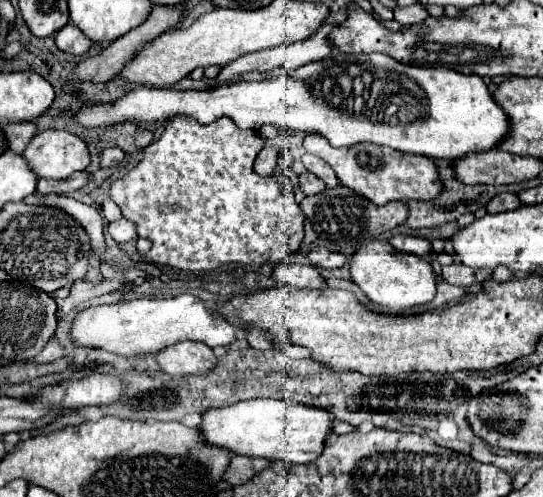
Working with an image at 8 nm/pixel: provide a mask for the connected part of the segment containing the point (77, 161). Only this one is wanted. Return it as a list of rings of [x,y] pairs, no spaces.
[[[68,130],[38,132],[24,154],[38,178],[62,180],[90,164],[90,152],[82,138]]]

